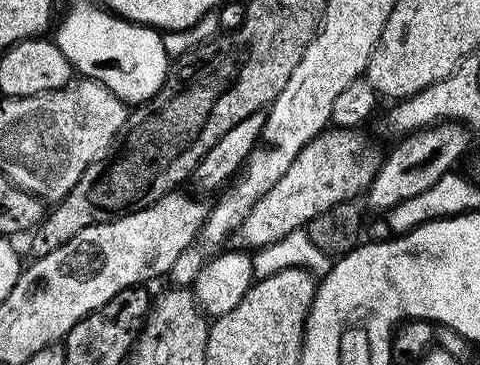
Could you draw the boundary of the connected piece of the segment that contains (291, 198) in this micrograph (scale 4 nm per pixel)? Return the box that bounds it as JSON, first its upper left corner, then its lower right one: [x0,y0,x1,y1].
[234,127,381,251]

